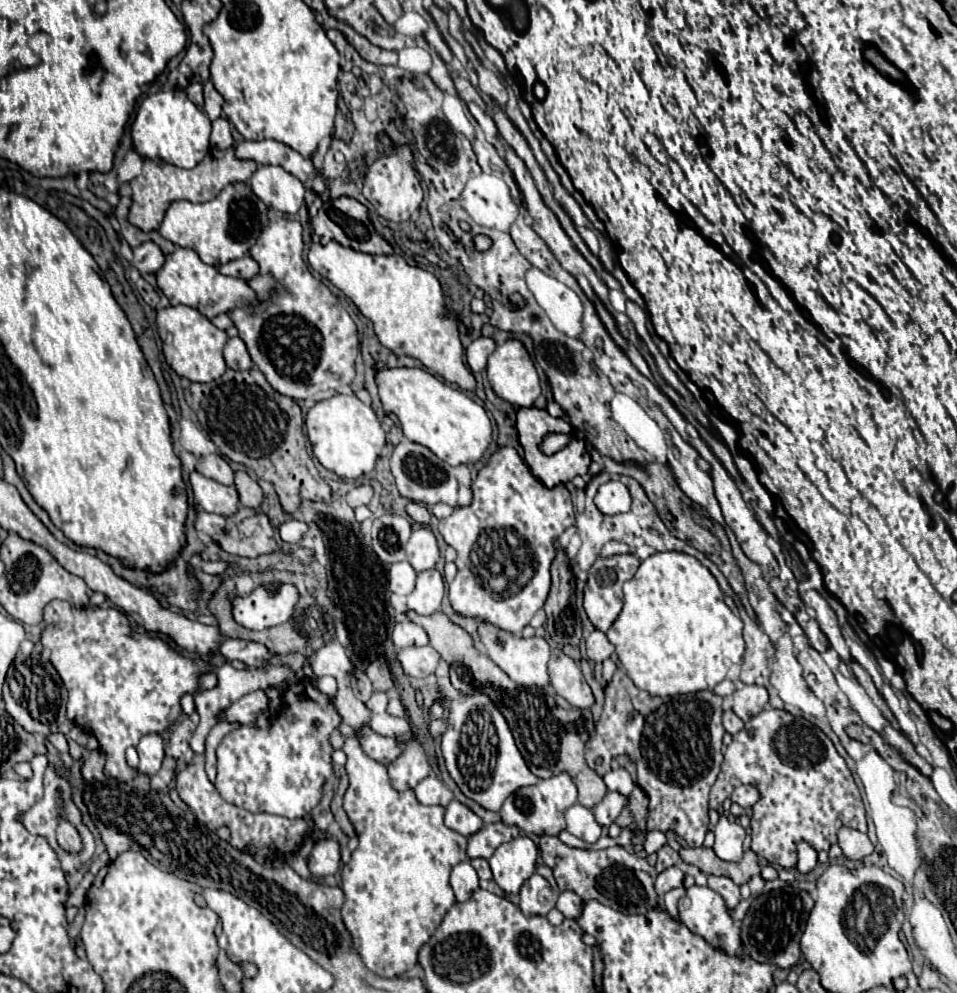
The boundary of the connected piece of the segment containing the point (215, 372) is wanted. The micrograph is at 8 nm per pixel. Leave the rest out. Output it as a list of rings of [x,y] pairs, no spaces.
[[[166,306],[158,310],[156,316],[158,334],[162,338],[162,352],[170,368],[192,382],[212,382],[220,378],[226,370],[226,362],[222,358],[222,348],[228,342],[228,334],[218,330],[206,316],[202,316],[196,308],[190,306]]]

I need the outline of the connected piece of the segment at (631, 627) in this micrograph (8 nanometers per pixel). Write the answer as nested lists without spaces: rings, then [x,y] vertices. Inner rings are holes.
[[[656,552],[638,566],[634,578],[624,584],[622,612],[606,636],[616,646],[616,654],[632,682],[652,696],[714,690],[714,686],[726,678],[730,666],[742,662],[744,656],[742,620],[726,606],[724,592],[710,570],[684,552]]]

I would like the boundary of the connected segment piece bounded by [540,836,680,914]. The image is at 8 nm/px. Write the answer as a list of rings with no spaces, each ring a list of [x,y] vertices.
[[[542,836],[540,852],[544,864],[554,870],[554,878],[560,890],[574,890],[584,902],[596,898],[602,904],[626,914],[644,914],[650,908],[656,908],[658,906],[658,896],[654,892],[656,876],[664,868],[680,862],[678,852],[674,852],[670,846],[660,848],[656,864],[650,866],[646,860],[628,854],[622,846],[612,846],[608,850],[580,850],[564,844],[556,836]]]

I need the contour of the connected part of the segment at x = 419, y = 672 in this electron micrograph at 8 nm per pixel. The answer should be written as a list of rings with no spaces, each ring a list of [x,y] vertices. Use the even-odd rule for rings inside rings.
[[[412,646],[412,648],[398,650],[398,660],[408,676],[426,678],[426,676],[434,674],[434,670],[440,662],[440,656],[432,646],[424,646],[424,648]]]

